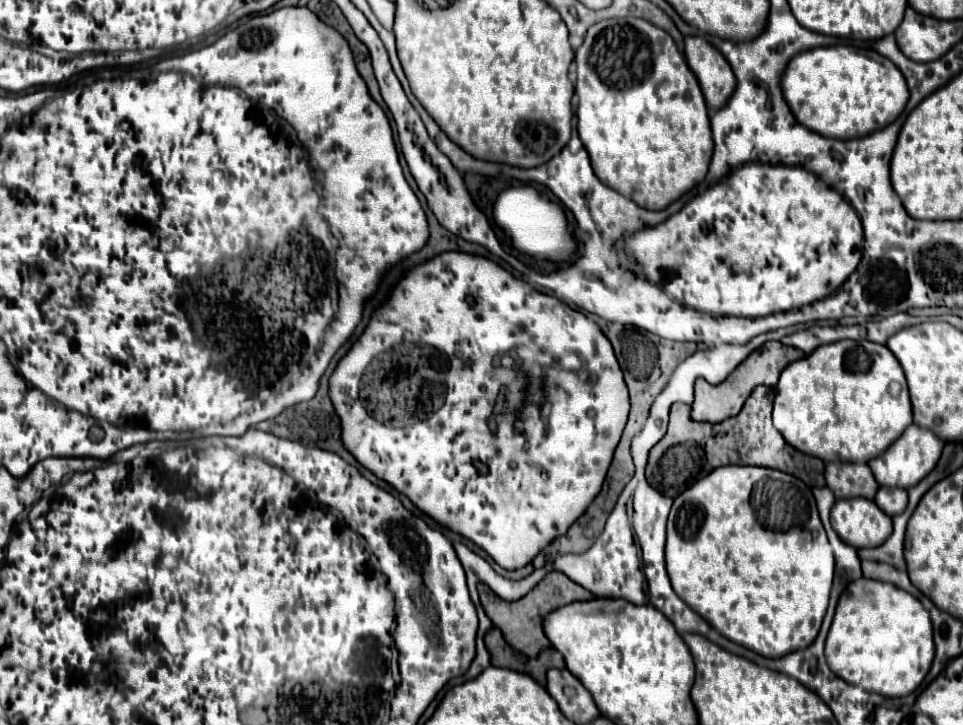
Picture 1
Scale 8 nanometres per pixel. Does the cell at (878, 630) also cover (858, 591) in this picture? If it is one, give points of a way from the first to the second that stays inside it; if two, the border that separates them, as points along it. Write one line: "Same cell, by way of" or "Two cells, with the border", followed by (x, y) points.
Same cell, by way of (866, 612)

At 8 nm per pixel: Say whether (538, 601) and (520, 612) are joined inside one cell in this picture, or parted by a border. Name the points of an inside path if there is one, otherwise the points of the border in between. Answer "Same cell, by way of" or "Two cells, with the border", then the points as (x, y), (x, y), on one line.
Same cell, by way of (529, 606)

